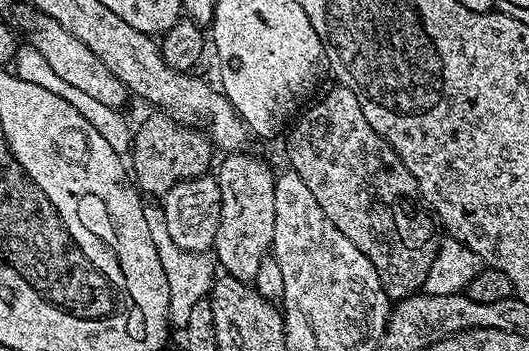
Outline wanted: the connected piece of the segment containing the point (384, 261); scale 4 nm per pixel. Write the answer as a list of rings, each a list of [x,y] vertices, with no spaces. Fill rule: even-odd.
[[[332,86],[313,108],[310,107],[303,109],[302,115],[287,133],[287,167],[296,172],[302,182],[306,182],[306,187],[310,194],[314,194],[318,206],[322,206],[322,214],[326,214],[335,228],[346,234],[346,238],[350,238],[350,242],[354,242],[354,246],[358,246],[358,250],[362,250],[362,254],[370,258],[374,270],[378,270],[378,278],[389,301],[395,302],[417,295],[423,289],[438,251],[438,224],[420,195],[420,187],[414,174],[406,170],[402,158],[398,158],[388,141],[378,135],[370,122],[366,122],[366,114],[362,114],[362,106],[349,88]]]

